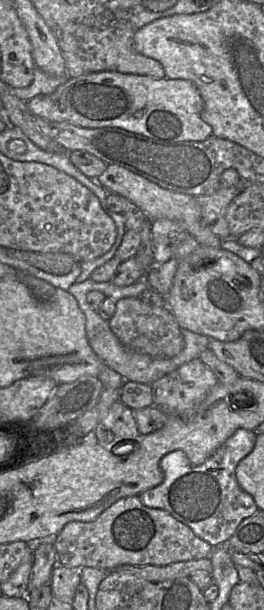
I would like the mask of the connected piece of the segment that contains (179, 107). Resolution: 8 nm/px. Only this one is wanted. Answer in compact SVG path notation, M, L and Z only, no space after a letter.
M100 71L70 78L53 93L26 101L30 112L54 122L70 122L86 128L118 127L157 141L204 141L213 134L201 118L203 100L196 85L185 79L154 78L117 71Z

